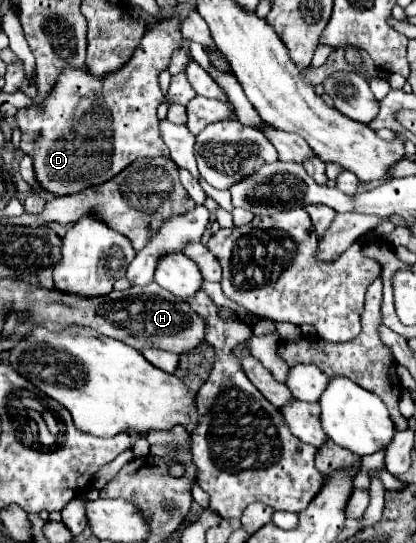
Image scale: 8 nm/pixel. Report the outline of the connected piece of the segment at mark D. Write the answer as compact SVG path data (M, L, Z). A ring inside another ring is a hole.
M162 19L148 31L134 59L110 79L94 79L88 71L64 71L46 103L32 103L16 113L22 129L20 149L34 159L40 185L54 195L68 195L106 183L138 157L168 155L158 133L156 109L164 103L158 73L168 67L172 51L182 47L180 21Z

